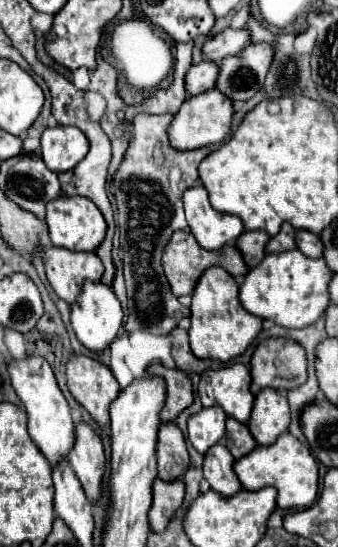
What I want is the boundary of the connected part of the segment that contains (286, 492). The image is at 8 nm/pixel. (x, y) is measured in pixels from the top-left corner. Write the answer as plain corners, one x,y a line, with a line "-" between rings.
290,432
280,434
272,446
256,446
250,454
236,460
234,472
246,490
274,486
278,490
278,508
306,508
316,500
318,494
318,464
310,454
310,448

